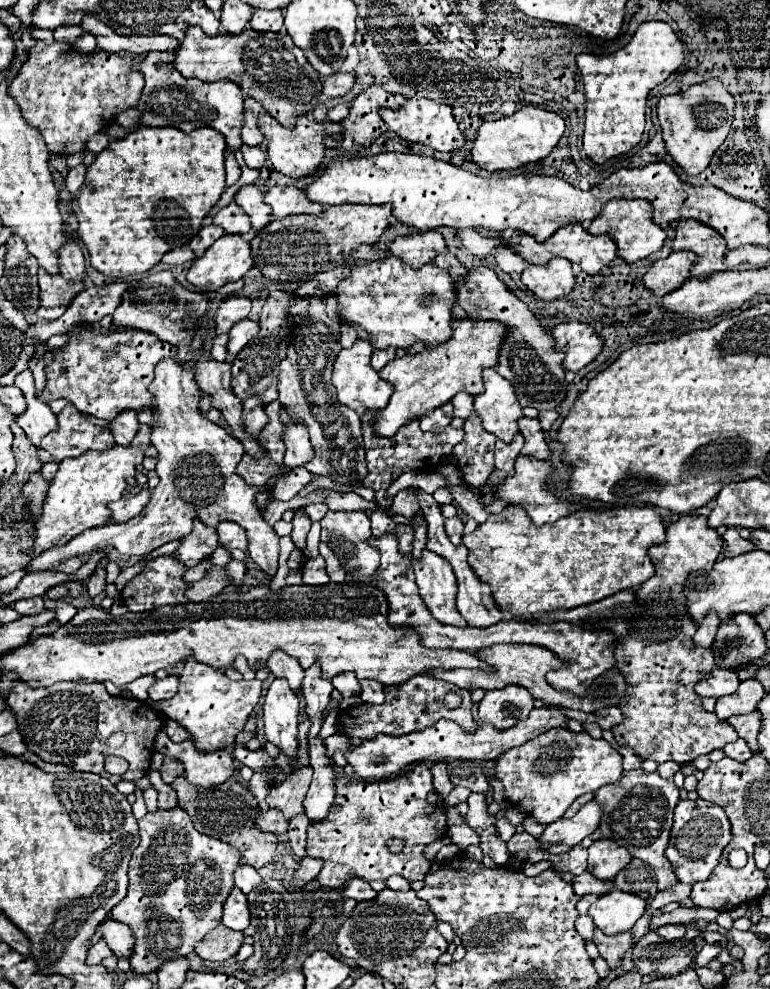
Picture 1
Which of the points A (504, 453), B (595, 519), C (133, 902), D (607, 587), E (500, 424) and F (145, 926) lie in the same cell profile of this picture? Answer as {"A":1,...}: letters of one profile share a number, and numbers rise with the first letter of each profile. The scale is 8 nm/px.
{"A":1,"B":2,"C":3,"D":2,"E":4,"F":3}

